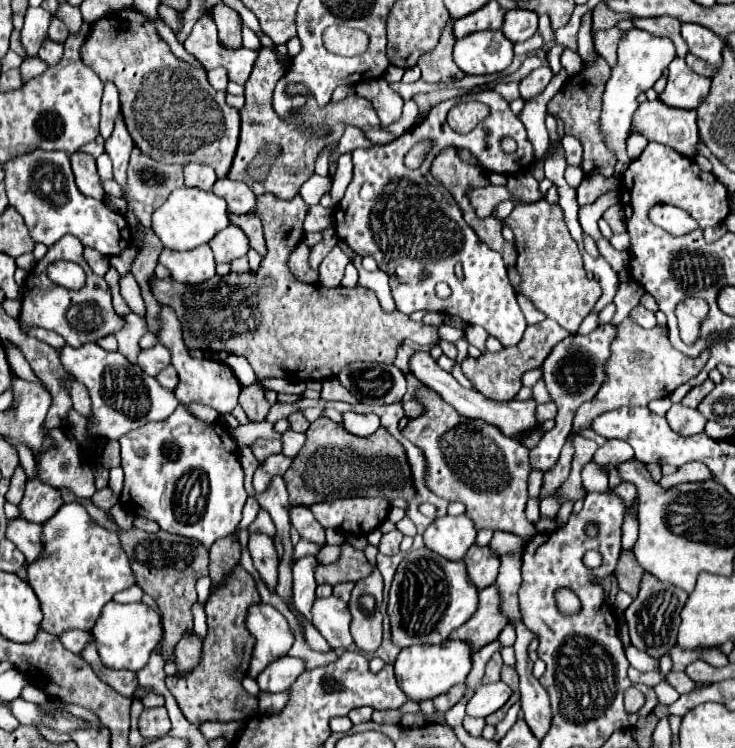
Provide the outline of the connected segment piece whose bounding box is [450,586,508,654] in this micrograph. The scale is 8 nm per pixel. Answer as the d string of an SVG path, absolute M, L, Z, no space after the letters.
M488 586L480 590L480 602L476 614L458 630L450 634L450 640L464 640L472 646L472 654L476 654L482 646L498 640L502 628L508 620L500 612L500 598L496 586Z

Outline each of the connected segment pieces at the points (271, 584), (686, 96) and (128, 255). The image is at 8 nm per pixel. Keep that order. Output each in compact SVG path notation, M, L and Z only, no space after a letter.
M252 534L248 550L260 578L264 580L268 590L274 592L276 582L278 582L278 556L276 556L274 540L268 538L266 534Z
M680 56L672 60L668 70L670 70L668 84L664 92L658 96L658 100L662 100L666 106L672 108L682 108L682 110L698 108L698 104L702 104L702 100L708 96L710 78L694 74Z
M128 246L128 248L124 248L124 252L110 258L110 266L114 266L120 272L120 276L124 276L126 272L130 272L130 264L132 264L134 256L136 256L136 250L132 246Z

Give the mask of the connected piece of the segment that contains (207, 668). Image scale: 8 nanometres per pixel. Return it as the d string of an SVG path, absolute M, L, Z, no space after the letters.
M236 566L226 584L216 590L206 602L208 614L208 634L204 638L204 654L194 672L184 678L166 678L166 686L176 698L182 714L192 722L200 724L204 720L212 722L244 722L258 712L258 698L248 696L242 688L242 678L246 676L252 650L256 640L246 628L246 618L250 606L258 604L260 596L256 592L252 576Z

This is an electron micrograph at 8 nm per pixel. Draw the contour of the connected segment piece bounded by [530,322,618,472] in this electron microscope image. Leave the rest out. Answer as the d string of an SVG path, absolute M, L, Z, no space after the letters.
M606 322L600 324L594 332L590 332L588 336L566 336L562 342L558 342L552 352L548 354L548 358L542 364L542 380L546 384L548 394L552 396L552 402L558 406L558 414L556 414L556 426L544 434L544 438L538 442L536 448L530 450L530 464L542 472L550 470L558 456L560 450L564 446L564 440L572 428L572 418L574 412L588 400L592 400L596 396L596 392L600 390L600 386L604 384L606 378L606 362L610 356L610 344L612 338L616 336L618 326Z

